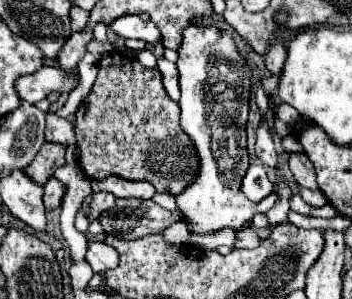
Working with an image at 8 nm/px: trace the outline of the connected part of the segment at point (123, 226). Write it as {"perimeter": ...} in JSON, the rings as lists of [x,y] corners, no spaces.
{"perimeter":[[[126,198],[116,200],[114,208],[104,210],[100,216],[100,224],[108,234],[116,238],[144,238],[148,234],[162,234],[170,224],[186,222],[178,210],[170,212],[160,208],[154,200]]]}

